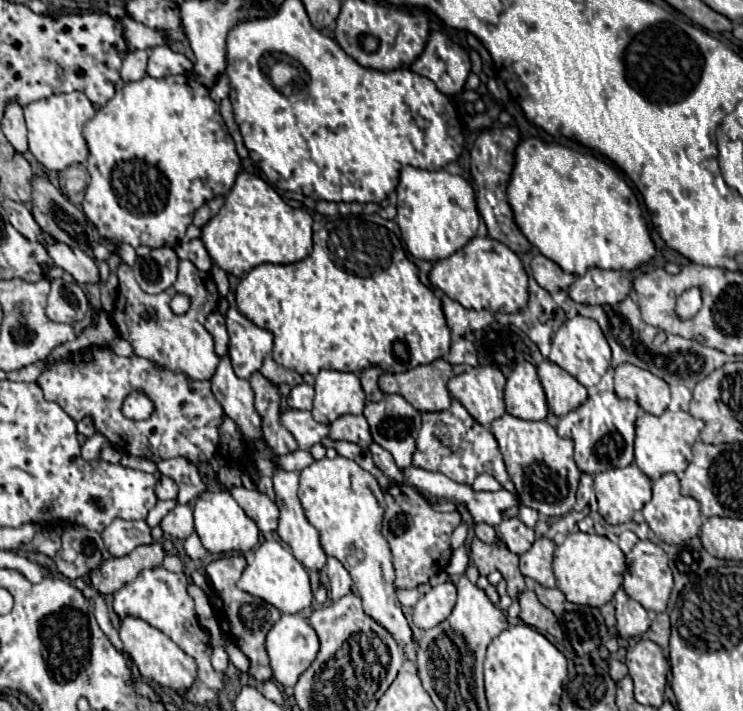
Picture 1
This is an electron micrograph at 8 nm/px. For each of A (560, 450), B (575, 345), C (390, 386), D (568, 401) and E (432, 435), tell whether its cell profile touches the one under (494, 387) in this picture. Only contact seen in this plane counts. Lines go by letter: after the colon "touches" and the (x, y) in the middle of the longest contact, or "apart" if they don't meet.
A: touches (495, 419)
B: apart
C: touches (447, 386)
D: apart
E: touches (469, 413)

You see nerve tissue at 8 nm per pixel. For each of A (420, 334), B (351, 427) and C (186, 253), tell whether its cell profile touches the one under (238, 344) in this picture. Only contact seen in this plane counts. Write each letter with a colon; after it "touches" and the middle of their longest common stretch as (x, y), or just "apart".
A: touches (256, 325)
B: apart
C: apart

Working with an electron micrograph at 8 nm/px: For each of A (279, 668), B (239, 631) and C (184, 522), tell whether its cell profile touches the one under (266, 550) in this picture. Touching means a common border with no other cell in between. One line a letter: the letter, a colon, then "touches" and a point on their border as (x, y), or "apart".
A: touches (293, 614)
B: touches (255, 595)
C: apart

